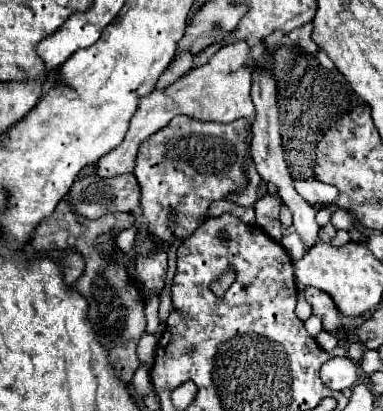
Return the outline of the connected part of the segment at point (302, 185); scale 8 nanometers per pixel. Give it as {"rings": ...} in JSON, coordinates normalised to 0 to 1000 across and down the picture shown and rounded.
{"rings":[[[820,433],[768,438],[768,457],[809,496],[825,496],[825,491],[872,491],[877,477],[883,477],[883,462],[872,453],[841,448],[841,443],[820,438]]]}

